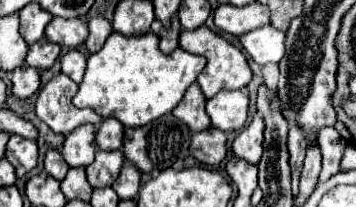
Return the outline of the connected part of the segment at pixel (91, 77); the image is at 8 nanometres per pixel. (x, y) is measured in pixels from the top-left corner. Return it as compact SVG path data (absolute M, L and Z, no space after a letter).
M114 32L108 36L100 52L88 56L84 80L80 82L72 102L78 108L92 108L104 118L116 118L124 126L144 126L172 112L204 68L204 56L190 54L182 48L176 48L172 54L162 54L154 32L140 36L124 36Z

